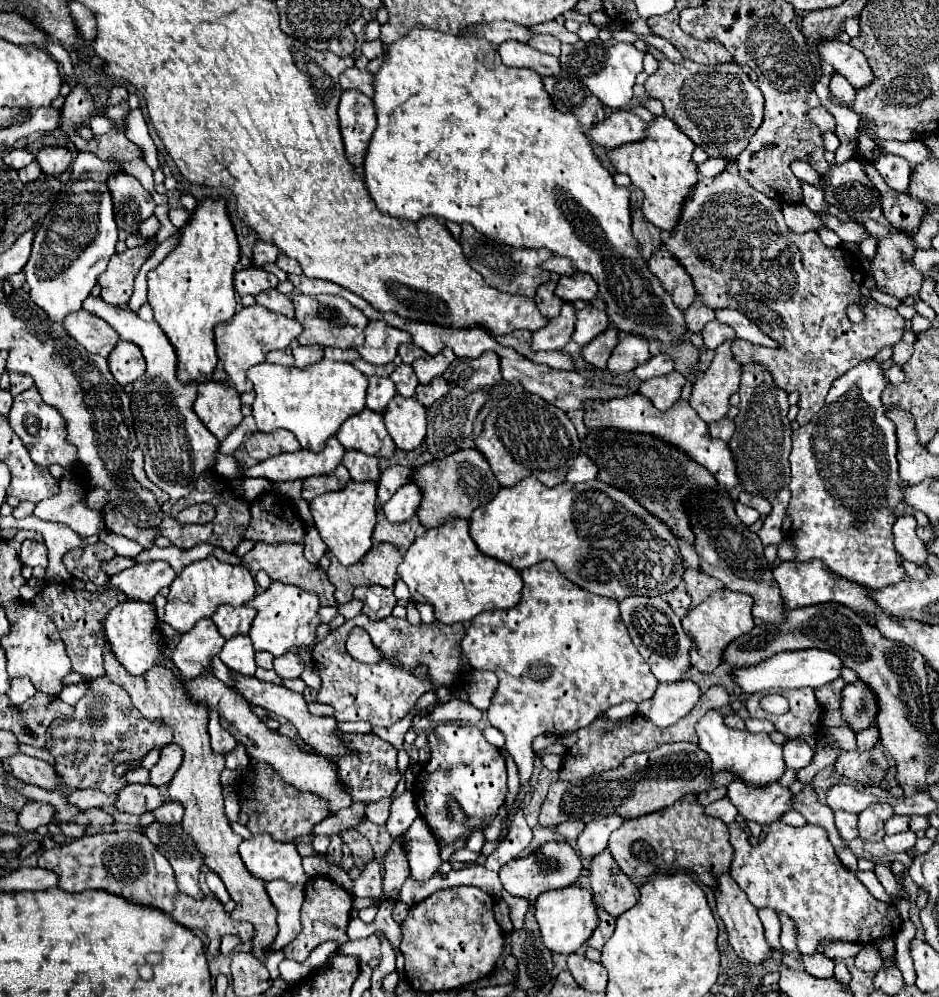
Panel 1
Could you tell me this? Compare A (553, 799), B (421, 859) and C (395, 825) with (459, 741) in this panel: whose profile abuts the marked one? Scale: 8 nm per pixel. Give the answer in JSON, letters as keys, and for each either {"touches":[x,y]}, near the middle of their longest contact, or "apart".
{"A":"apart","B":{"touches":[430,832]},"C":{"touches":[415,805]}}

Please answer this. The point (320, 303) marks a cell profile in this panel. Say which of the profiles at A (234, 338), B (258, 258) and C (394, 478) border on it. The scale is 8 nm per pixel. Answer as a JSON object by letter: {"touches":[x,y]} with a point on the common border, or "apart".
{"A":{"touches":[300,326]},"B":"apart","C":"apart"}

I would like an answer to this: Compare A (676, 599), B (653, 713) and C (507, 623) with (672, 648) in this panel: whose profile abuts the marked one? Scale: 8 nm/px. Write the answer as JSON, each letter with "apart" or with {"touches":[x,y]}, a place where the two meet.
{"A":{"touches":[670,605]},"B":{"touches":[673,682]},"C":{"touches":[635,646]}}

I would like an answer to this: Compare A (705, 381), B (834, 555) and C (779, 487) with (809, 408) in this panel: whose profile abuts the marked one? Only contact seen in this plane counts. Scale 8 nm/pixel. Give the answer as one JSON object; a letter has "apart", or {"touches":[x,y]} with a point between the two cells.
{"A":{"touches":[733,354]},"B":{"touches":[831,386]},"C":{"touches":[770,372]}}

